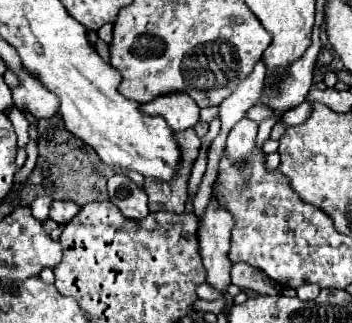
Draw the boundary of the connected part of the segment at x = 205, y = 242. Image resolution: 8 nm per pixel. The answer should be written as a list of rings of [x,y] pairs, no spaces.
[[[211,197],[207,211],[199,221],[197,235],[199,235],[199,253],[207,269],[207,283],[219,293],[225,293],[227,287],[231,285],[229,271],[233,263],[227,259],[231,225],[233,225],[231,213],[223,211],[217,199]]]

